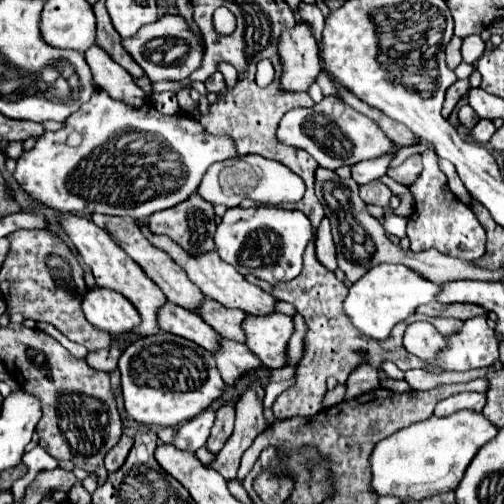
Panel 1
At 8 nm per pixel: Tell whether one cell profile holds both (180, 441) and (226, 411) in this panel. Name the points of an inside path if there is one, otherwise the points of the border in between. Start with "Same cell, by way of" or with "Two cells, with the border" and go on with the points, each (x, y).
Two cells, with the border (205, 446), (208, 437), (210, 436), (212, 427), (214, 426), (217, 412)

